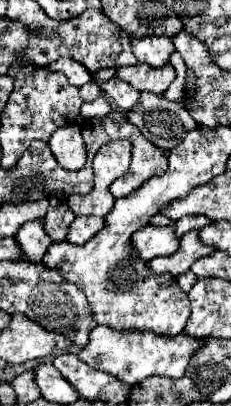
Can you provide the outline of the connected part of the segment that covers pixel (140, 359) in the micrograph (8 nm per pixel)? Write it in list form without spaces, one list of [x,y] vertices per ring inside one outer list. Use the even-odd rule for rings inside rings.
[[[96,326],[90,332],[90,342],[78,352],[78,358],[84,360],[90,368],[108,372],[118,380],[134,386],[148,376],[168,376],[180,378],[186,372],[186,366],[194,352],[204,346],[204,338],[192,338],[182,334],[176,336],[158,336],[154,332],[120,332],[108,326]]]

